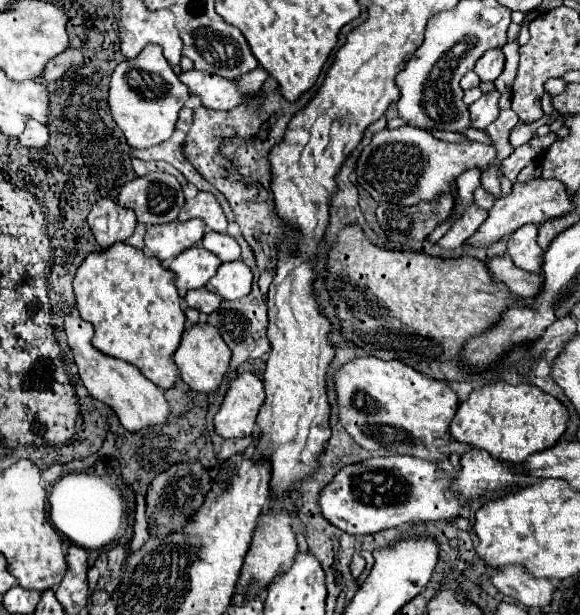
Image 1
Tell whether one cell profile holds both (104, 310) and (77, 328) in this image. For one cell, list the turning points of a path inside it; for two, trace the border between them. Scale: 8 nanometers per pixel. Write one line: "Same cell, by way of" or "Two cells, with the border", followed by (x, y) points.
Two cells, with the border (76, 309), (83, 320), (93, 324), (94, 336), (92, 343), (98, 351), (107, 354), (107, 356), (120, 358), (134, 364), (147, 378)

